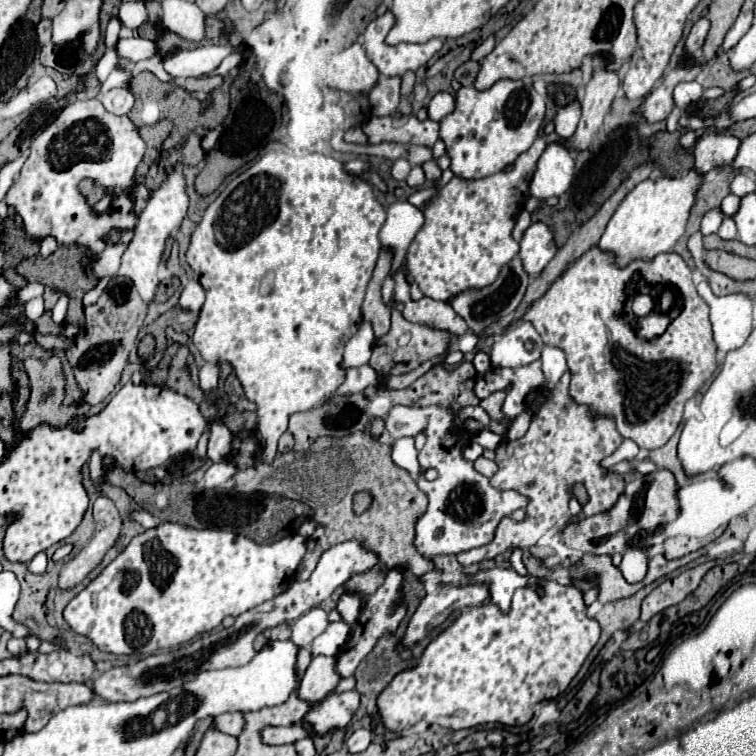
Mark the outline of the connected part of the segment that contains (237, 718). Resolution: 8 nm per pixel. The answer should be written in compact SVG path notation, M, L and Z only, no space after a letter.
M229 712L229 714L221 714L213 718L211 728L223 732L223 734L231 734L231 736L239 736L241 730L245 726L245 716L241 712Z

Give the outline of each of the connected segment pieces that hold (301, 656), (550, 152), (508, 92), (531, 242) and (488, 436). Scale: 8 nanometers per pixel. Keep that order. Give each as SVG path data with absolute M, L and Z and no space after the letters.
M300 648L297 656L297 664L295 665L295 670L297 670L297 677L299 680L303 678L303 674L307 669L307 666L312 660L312 654L304 648Z
M549 144L537 162L537 172L529 186L531 196L551 198L565 194L573 182L573 174L573 154L559 144Z
M499 80L489 90L475 90L473 86L461 86L455 94L455 110L439 122L439 138L445 142L447 156L451 158L451 170L465 180L479 180L505 170L515 158L529 150L535 142L545 120L545 98L535 92L531 80Z
M543 222L531 224L529 230L523 234L521 252L519 252L525 272L531 278L539 276L543 268L549 264L549 260L555 256L555 252L557 252L557 246L553 242L551 230Z
M485 430L485 432L479 432L477 436L473 436L473 442L481 444L481 446L487 448L487 450L495 450L501 440L503 440L503 436L499 436L499 434L491 432L491 430Z

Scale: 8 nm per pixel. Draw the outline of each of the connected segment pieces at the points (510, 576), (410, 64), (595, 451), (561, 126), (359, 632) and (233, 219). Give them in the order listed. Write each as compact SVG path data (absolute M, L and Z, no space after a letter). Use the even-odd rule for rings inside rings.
M493 566L493 568L485 568L479 570L471 576L469 584L477 582L477 584L487 584L489 588L489 600L499 606L499 610L503 614L507 614L511 610L511 596L517 588L535 588L539 594L543 594L543 584L545 580L535 578L535 576L519 576L513 568L501 568L501 566Z
M387 10L385 14L373 18L365 28L365 50L369 60L377 66L381 76L403 76L407 70L417 70L425 66L433 54L443 46L439 38L433 38L423 44L385 44L387 32L393 28L395 16Z
M569 372L563 374L563 378L557 382L557 386L551 390L551 394L547 396L545 404L533 414L533 420L531 420L531 426L527 430L527 434L519 440L513 440L513 442L503 442L499 448L497 448L497 474L491 478L491 484L499 490L517 490L521 494L525 494L531 502L527 506L527 518L523 522L513 522L511 518L505 518L499 526L499 534L495 532L495 538L493 542L489 542L487 546L481 546L481 548L473 548L469 552L461 552L457 556L459 564L463 566L469 566L469 564L479 564L483 560L493 560L495 556L507 552L507 550L513 550L513 548L521 548L521 550L529 550L530 553L536 557L536 554L532 553L532 549L538 543L539 539L545 535L547 530L551 530L553 526L557 526L563 516L569 514L569 500L573 498L571 490L575 484L583 484L587 488L587 494L589 494L589 502L583 506L583 512L585 516L593 516L597 512L605 512L605 508L611 508L615 502L617 502L617 496L623 492L625 488L625 480L619 478L619 476L609 476L605 468L599 466L599 462L613 454L617 450L617 446L623 442L621 434L617 432L615 424L613 424L613 418L605 418L605 416L599 416L599 418L593 418L589 416L589 408L585 406L579 406L579 404L573 404L573 400L569 400L569 394L567 394L567 388L569 388Z
M573 102L565 108L561 108L553 120L555 124L555 132L561 136L561 138L569 138L575 128L577 128L577 122L579 122L579 116L581 116L581 106L579 102Z
M391 570L387 574L385 584L369 596L361 618L357 624L351 626L351 636L349 642L345 644L343 652L338 655L336 670L341 678L350 677L362 662L364 657L371 652L375 646L375 642L385 636L385 634L393 634L397 630L397 624L403 620L403 600L401 600L401 570Z
M267 152L263 158L259 158L249 170L233 178L227 188L207 206L203 220L197 224L191 244L187 250L187 262L193 268L193 272L199 276L201 286L207 292L207 300L199 312L199 320L195 324L193 332L193 346L201 352L205 362L229 362L245 390L245 396L257 404L257 432L261 434L261 448L265 460L273 460L277 454L277 440L287 430L287 416L293 412L305 412L309 408L315 408L321 404L321 400L329 398L345 380L347 370L341 366L343 360L343 348L349 342L349 338L357 332L357 326L361 322L361 302L365 296L367 282L371 280L377 256L379 256L379 230L385 222L385 208L379 204L379 200L373 196L373 188L359 176L351 176L345 172L343 164L335 158L313 154L295 158L285 152ZM213 224L223 224L223 248L217 244L215 228Z

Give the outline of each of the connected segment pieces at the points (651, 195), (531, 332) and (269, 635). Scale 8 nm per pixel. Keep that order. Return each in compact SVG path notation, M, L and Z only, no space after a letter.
M689 170L689 174L681 178L663 176L655 180L649 178L637 184L611 216L597 248L603 252L611 252L619 268L629 266L635 260L653 260L657 254L671 252L675 242L685 232L689 210L695 202L695 192L703 180L705 178L699 176L695 170Z
M519 322L493 344L491 364L519 368L541 358L543 340L531 322Z
M280 624L275 628L266 630L262 635L267 640L287 640L291 636L291 627L288 624Z

